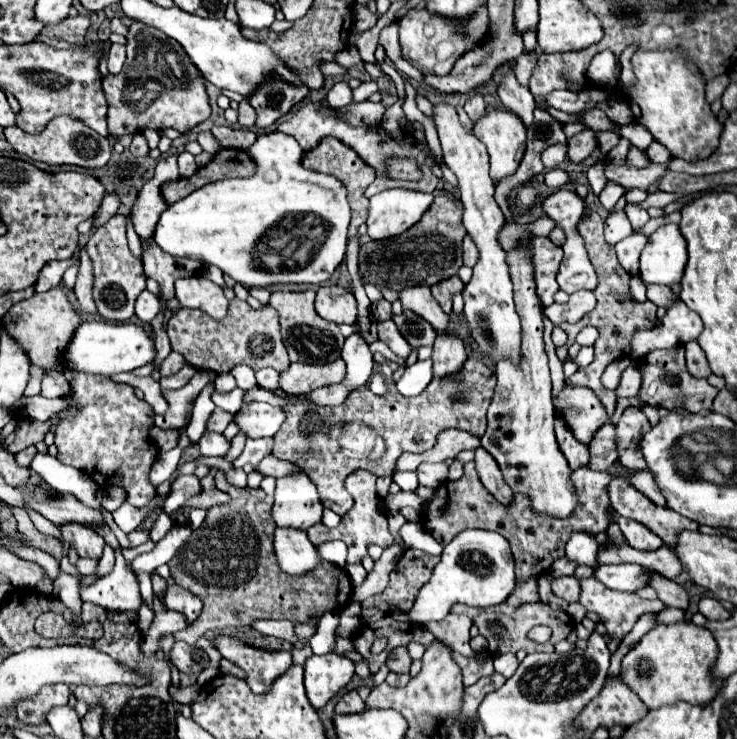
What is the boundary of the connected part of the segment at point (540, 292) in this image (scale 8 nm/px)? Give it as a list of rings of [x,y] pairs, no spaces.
[[[539,236],[539,238],[533,238],[533,264],[535,264],[535,280],[537,280],[537,296],[539,300],[543,302],[543,306],[549,306],[553,302],[553,294],[559,290],[557,286],[557,272],[559,272],[559,266],[561,266],[561,260],[563,260],[563,250],[559,246],[555,246],[549,238],[545,236]]]

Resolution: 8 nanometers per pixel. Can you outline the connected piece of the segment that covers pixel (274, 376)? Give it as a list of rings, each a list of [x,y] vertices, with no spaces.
[[[263,368],[263,370],[259,370],[255,376],[257,376],[257,384],[259,384],[261,388],[267,388],[267,390],[277,390],[277,388],[281,388],[281,386],[279,386],[279,372],[275,372],[273,368]]]

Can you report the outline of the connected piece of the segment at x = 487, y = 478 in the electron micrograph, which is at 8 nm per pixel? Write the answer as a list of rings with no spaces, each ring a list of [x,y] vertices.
[[[477,448],[475,464],[477,464],[477,472],[479,472],[483,486],[495,496],[495,500],[499,500],[499,504],[509,506],[513,502],[513,490],[505,484],[493,456],[487,456],[487,452],[483,452],[483,448]]]

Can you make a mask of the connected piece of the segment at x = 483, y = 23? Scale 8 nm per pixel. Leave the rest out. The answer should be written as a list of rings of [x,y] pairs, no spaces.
[[[485,4],[477,8],[471,20],[465,20],[461,24],[457,20],[447,20],[437,12],[429,12],[423,8],[423,10],[411,10],[405,18],[399,20],[399,26],[401,26],[399,32],[401,32],[403,56],[409,58],[423,74],[437,74],[437,76],[449,74],[457,58],[461,58],[465,52],[473,50],[475,46],[483,44],[489,38],[489,14]]]

